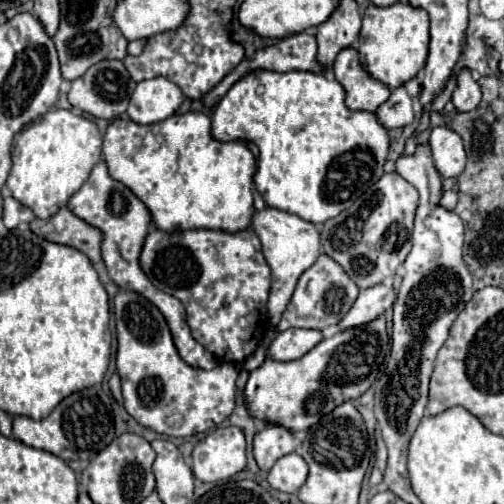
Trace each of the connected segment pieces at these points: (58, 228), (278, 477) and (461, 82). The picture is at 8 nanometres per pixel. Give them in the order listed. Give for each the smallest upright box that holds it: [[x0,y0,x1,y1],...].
[[30,207,101,263],[267,453,307,493],[453,69,481,111]]

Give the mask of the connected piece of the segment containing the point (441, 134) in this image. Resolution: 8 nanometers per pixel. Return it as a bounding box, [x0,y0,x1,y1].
[429,127,465,177]

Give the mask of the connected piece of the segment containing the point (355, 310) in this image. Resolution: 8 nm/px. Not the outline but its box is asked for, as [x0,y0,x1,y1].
[339,283,395,329]

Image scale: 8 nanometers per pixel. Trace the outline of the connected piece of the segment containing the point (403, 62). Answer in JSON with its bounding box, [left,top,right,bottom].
[359,1,429,89]

